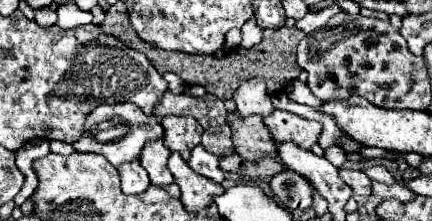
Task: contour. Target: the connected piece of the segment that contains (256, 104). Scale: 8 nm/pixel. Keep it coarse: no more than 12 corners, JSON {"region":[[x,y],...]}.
{"region":[[247,80],[235,90],[237,112],[269,116],[275,108],[265,82]]}

